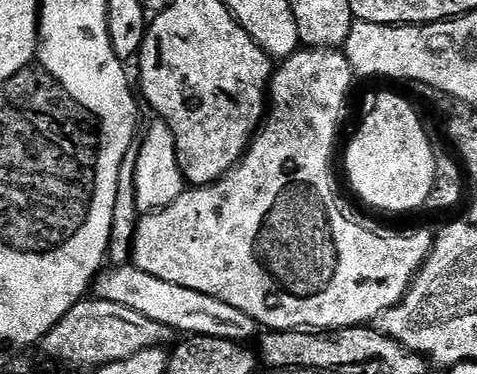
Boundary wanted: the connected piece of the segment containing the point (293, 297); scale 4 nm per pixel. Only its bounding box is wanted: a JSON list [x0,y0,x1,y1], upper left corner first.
[133,48,433,331]

